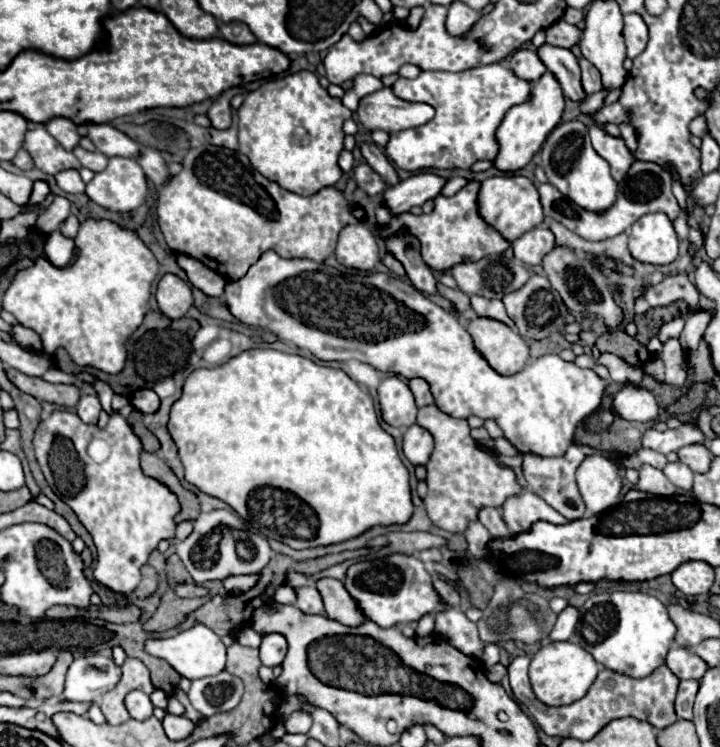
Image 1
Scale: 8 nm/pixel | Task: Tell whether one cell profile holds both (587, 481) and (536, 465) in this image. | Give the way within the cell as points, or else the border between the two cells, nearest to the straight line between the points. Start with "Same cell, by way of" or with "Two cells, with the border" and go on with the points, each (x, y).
Two cells, with the border (587, 516), (587, 508), (580, 494), (575, 475), (580, 464), (588, 456), (601, 454), (602, 452)

